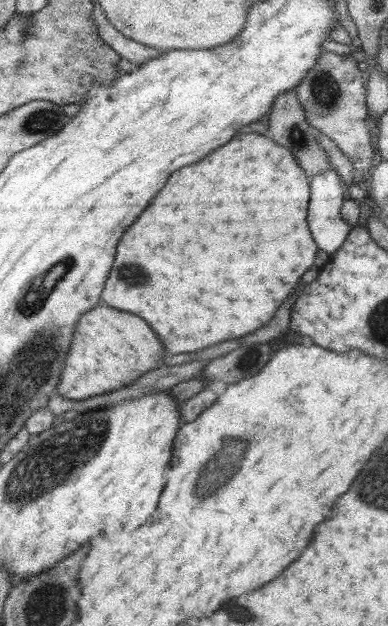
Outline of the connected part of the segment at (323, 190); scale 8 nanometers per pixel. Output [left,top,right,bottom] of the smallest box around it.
[309,171,352,256]

